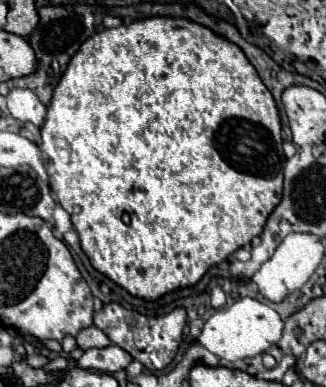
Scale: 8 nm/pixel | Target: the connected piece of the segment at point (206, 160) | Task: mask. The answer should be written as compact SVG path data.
M149 17L129 25L119 25L115 29L103 29L85 39L79 51L71 57L61 81L53 91L53 99L47 107L47 117L41 125L40 133L39 148L49 175L49 185L55 191L59 205L71 215L75 231L81 237L81 247L91 259L91 265L135 297L153 301L173 289L195 285L211 265L225 261L233 251L249 245L251 239L263 231L269 213L281 201L279 187L283 187L283 147L281 119L275 99L259 79L255 67L235 43L191 19Z

